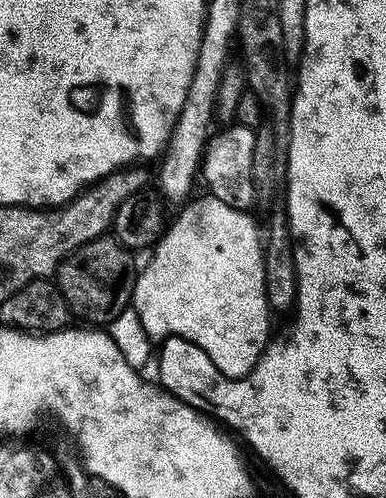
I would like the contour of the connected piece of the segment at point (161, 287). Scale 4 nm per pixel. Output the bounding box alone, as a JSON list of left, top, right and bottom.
[131,196,273,380]

